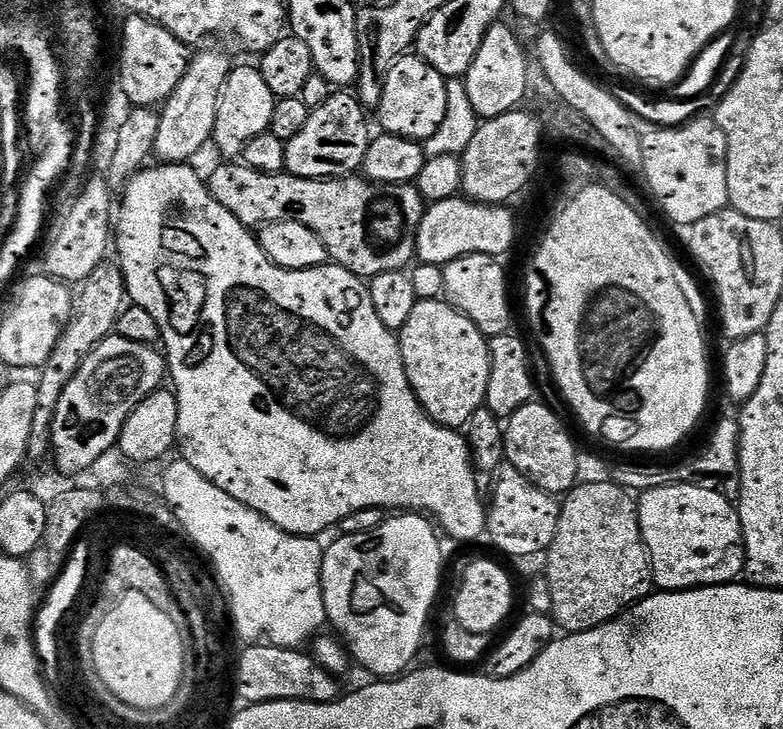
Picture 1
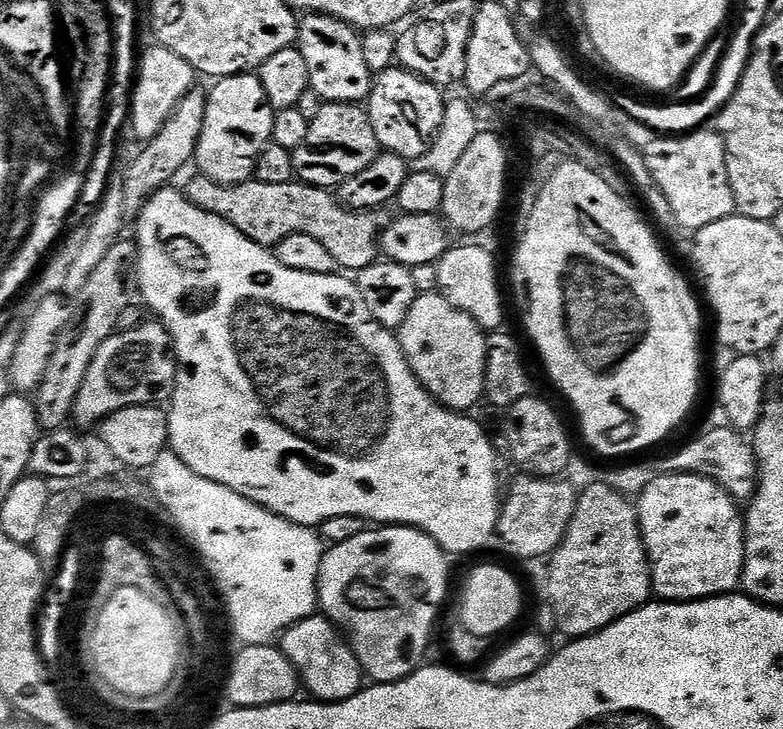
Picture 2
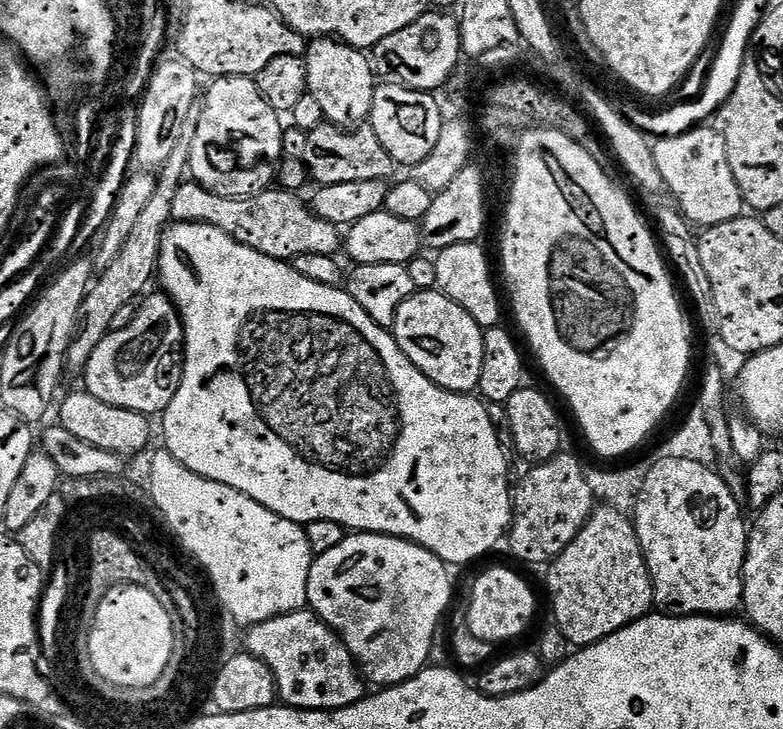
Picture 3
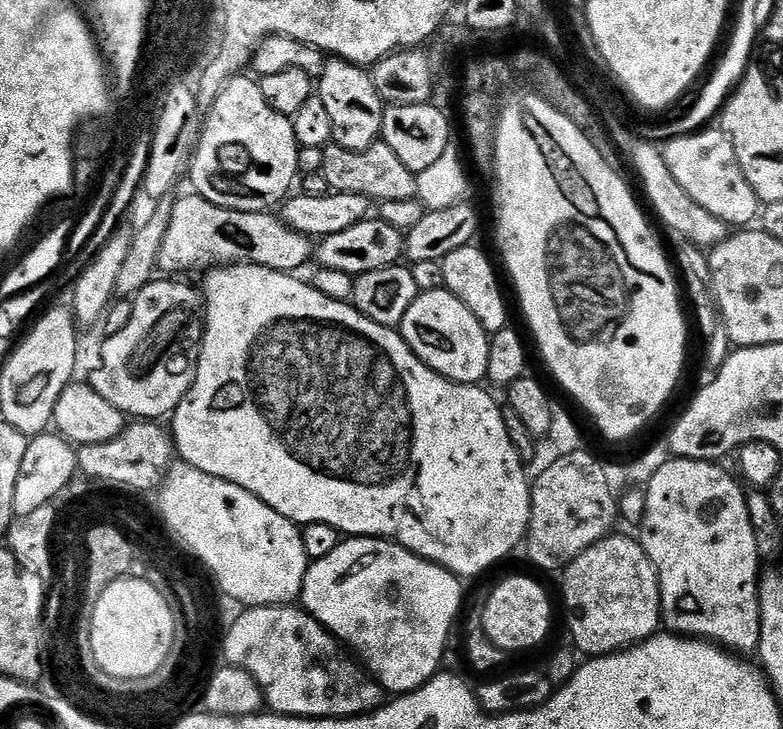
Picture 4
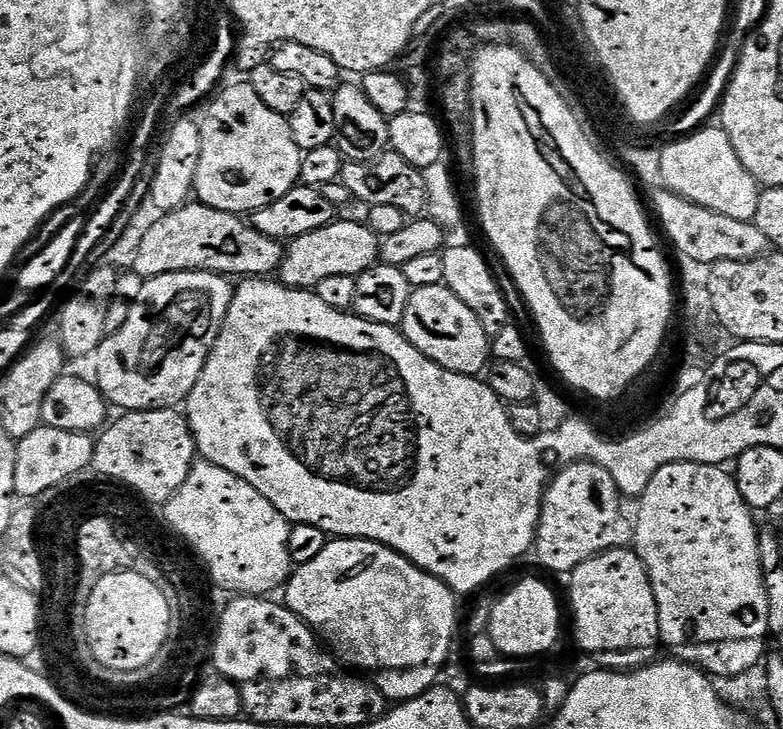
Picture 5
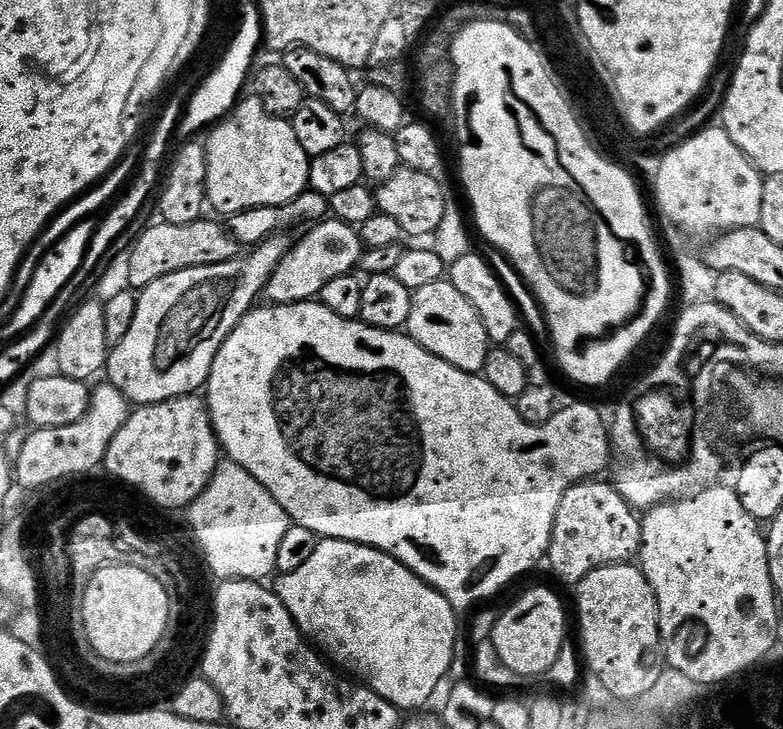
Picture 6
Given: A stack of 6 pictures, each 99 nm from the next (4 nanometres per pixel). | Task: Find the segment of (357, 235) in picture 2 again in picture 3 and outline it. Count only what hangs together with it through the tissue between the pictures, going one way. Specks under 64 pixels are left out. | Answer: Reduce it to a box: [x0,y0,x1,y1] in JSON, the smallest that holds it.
[172,182,342,262]

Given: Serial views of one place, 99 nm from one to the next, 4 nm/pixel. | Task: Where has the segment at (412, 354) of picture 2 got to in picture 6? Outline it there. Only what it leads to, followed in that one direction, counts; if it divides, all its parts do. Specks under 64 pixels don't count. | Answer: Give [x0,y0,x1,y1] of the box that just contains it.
[406,278,490,373]

